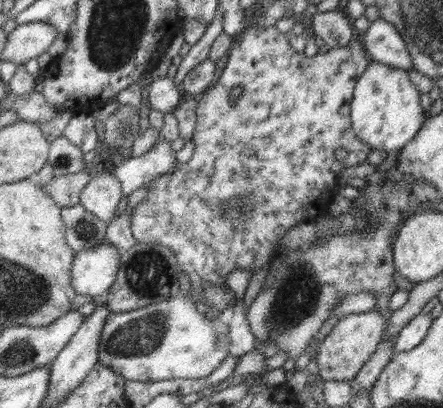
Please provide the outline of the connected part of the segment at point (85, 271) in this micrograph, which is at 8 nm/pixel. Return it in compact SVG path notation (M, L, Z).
M107 239L95 248L75 255L70 269L71 287L79 295L101 295L115 281L122 252Z

